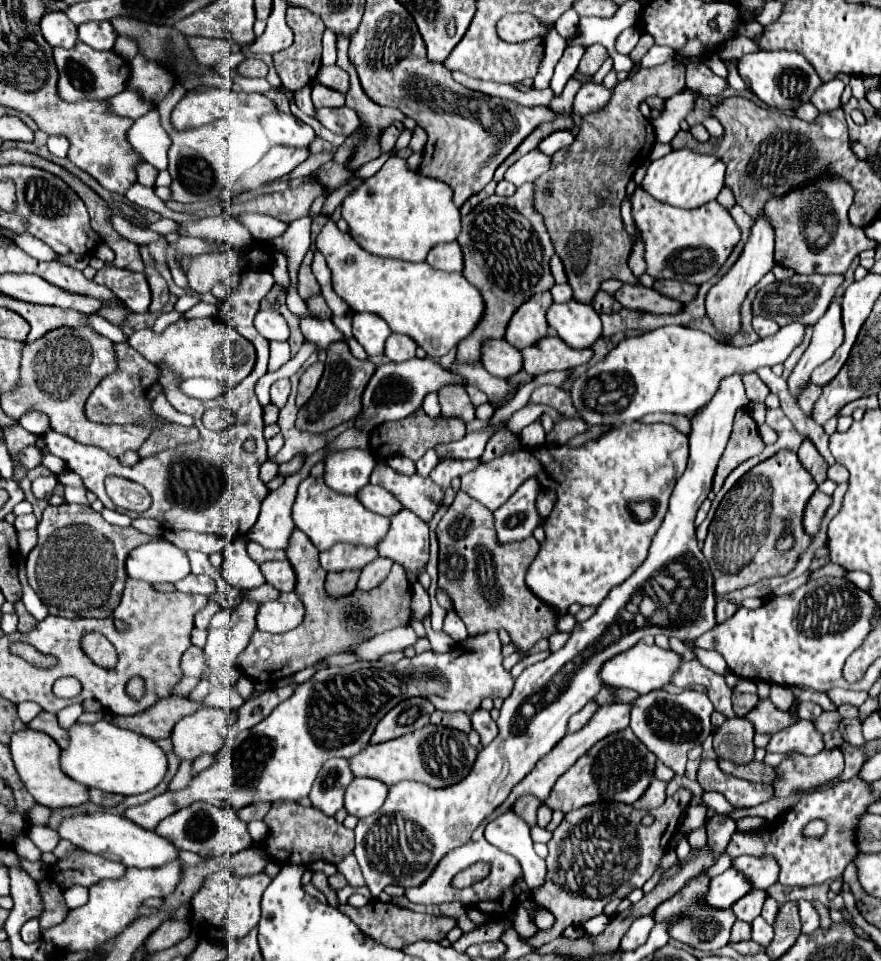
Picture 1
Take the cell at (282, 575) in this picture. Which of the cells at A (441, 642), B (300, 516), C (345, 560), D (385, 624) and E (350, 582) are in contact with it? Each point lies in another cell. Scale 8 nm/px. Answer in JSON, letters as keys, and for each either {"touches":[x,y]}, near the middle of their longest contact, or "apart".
{"A":"apart","B":"apart","C":"apart","D":{"touches":[294,572]},"E":"apart"}

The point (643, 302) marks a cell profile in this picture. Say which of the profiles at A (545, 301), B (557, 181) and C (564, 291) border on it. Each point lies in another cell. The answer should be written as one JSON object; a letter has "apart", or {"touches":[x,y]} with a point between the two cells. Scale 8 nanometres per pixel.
{"A":"apart","B":{"touches":[629,283]},"C":"apart"}

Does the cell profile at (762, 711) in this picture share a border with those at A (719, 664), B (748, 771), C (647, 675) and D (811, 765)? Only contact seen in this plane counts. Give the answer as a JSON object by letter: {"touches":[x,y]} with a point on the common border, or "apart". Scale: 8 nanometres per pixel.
{"A":"apart","B":"apart","C":"apart","D":"apart"}

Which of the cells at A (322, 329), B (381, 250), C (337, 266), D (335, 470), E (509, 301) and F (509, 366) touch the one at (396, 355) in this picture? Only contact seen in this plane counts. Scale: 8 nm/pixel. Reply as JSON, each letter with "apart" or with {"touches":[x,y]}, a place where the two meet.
{"A":"apart","B":"apart","C":{"touches":[407,335]},"D":"apart","E":"apart","F":"apart"}

